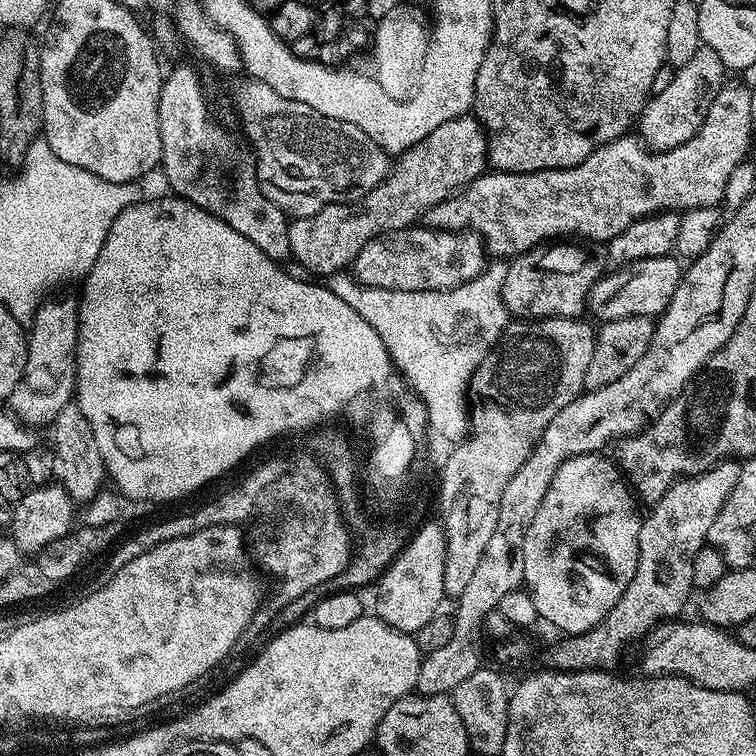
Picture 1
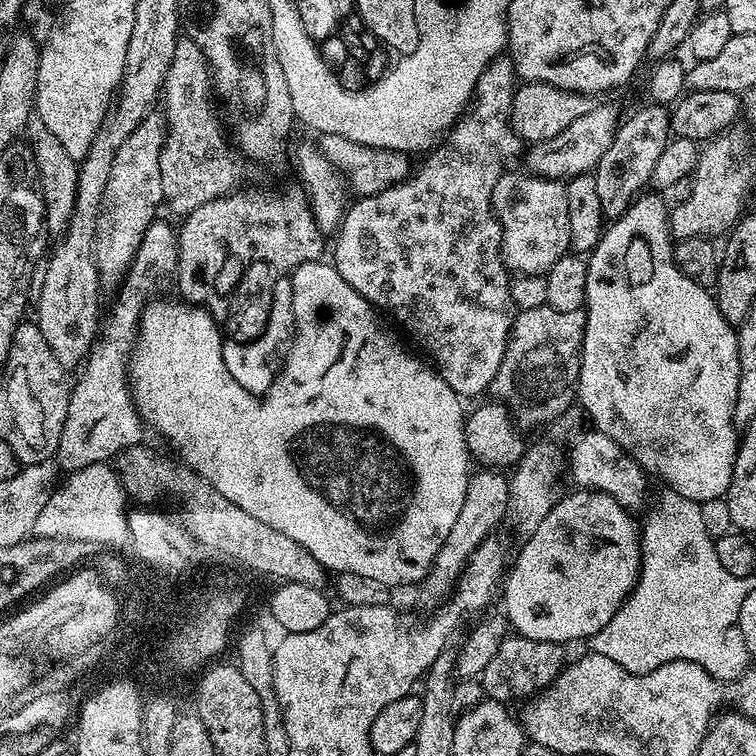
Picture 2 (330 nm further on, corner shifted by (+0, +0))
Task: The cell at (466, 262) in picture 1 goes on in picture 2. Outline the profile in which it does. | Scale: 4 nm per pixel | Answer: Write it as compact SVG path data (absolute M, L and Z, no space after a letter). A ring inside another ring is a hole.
M505 170L496 179L492 191L492 208L496 211L502 230L500 255L504 257L505 268L513 273L521 276L543 276L548 273L550 266L554 266L554 262L558 262L558 258L562 258L569 251L570 220L566 210L566 190L561 181L547 180L545 176L534 176L527 170L521 172Z

